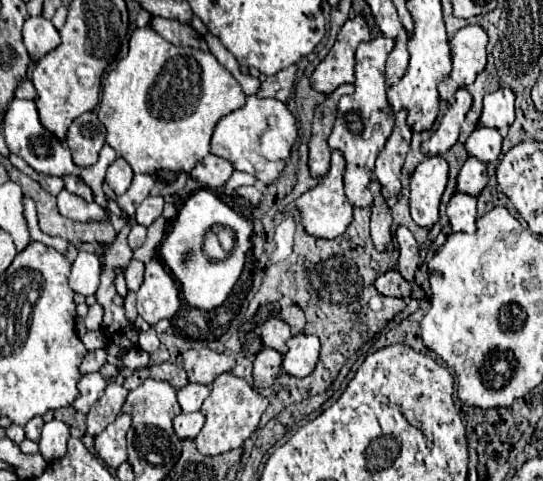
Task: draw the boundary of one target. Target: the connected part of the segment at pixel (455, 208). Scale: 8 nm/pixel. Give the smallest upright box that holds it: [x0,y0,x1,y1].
[446,193,476,233]

